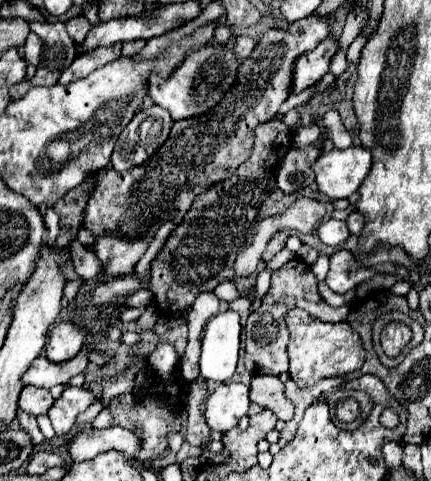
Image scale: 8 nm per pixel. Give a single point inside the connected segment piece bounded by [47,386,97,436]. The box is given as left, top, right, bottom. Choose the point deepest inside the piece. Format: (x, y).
(73, 401)

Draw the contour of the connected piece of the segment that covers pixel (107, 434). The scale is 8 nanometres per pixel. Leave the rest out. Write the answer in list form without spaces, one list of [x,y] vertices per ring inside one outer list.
[[[111,426],[105,430],[89,428],[83,432],[77,432],[67,442],[67,452],[73,462],[83,462],[107,450],[119,450],[133,456],[139,452],[139,444],[141,442],[137,440],[137,436],[125,428],[117,428],[117,426]]]

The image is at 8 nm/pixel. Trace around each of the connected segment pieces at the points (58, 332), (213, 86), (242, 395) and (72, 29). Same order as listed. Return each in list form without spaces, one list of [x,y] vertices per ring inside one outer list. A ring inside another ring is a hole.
[[[59,320],[51,326],[49,342],[45,346],[45,356],[51,362],[65,362],[73,358],[83,346],[85,334],[71,320]]]
[[[233,38],[227,46],[219,46],[215,40],[201,50],[191,52],[185,62],[169,76],[167,80],[159,76],[151,76],[149,80],[149,96],[153,102],[161,108],[165,108],[173,120],[183,120],[183,118],[193,118],[209,112],[221,98],[223,94],[231,88],[235,82],[239,60],[233,54]]]
[[[219,384],[205,402],[205,420],[215,432],[229,432],[249,410],[249,386]]]
[[[75,18],[75,20],[69,20],[69,22],[65,24],[65,28],[67,28],[67,32],[73,36],[73,40],[81,44],[81,42],[85,40],[91,24],[89,24],[87,20],[77,20],[77,18]]]

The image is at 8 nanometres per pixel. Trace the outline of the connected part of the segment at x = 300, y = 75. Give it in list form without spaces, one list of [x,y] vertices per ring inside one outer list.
[[[327,38],[315,50],[299,56],[297,62],[295,62],[295,70],[293,70],[291,92],[303,92],[305,88],[319,82],[329,72],[331,58],[335,56],[337,50],[339,50],[339,40]]]

